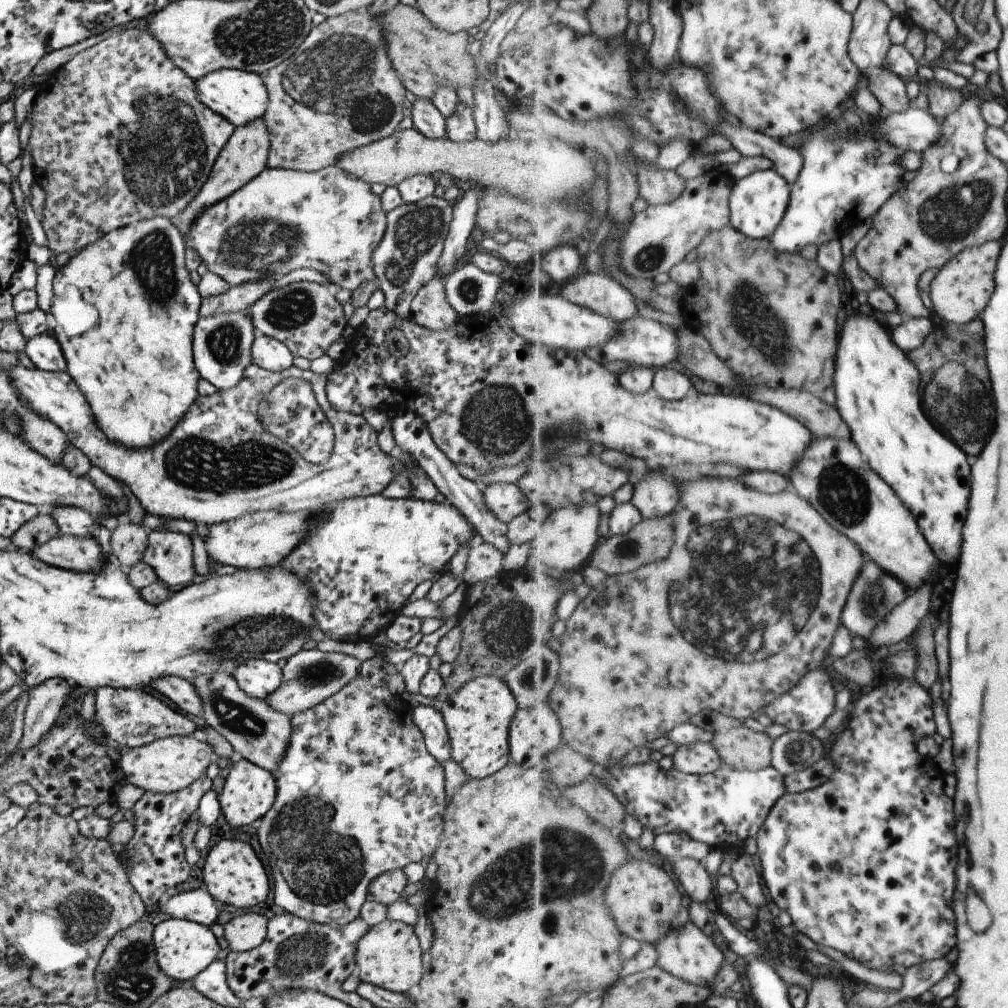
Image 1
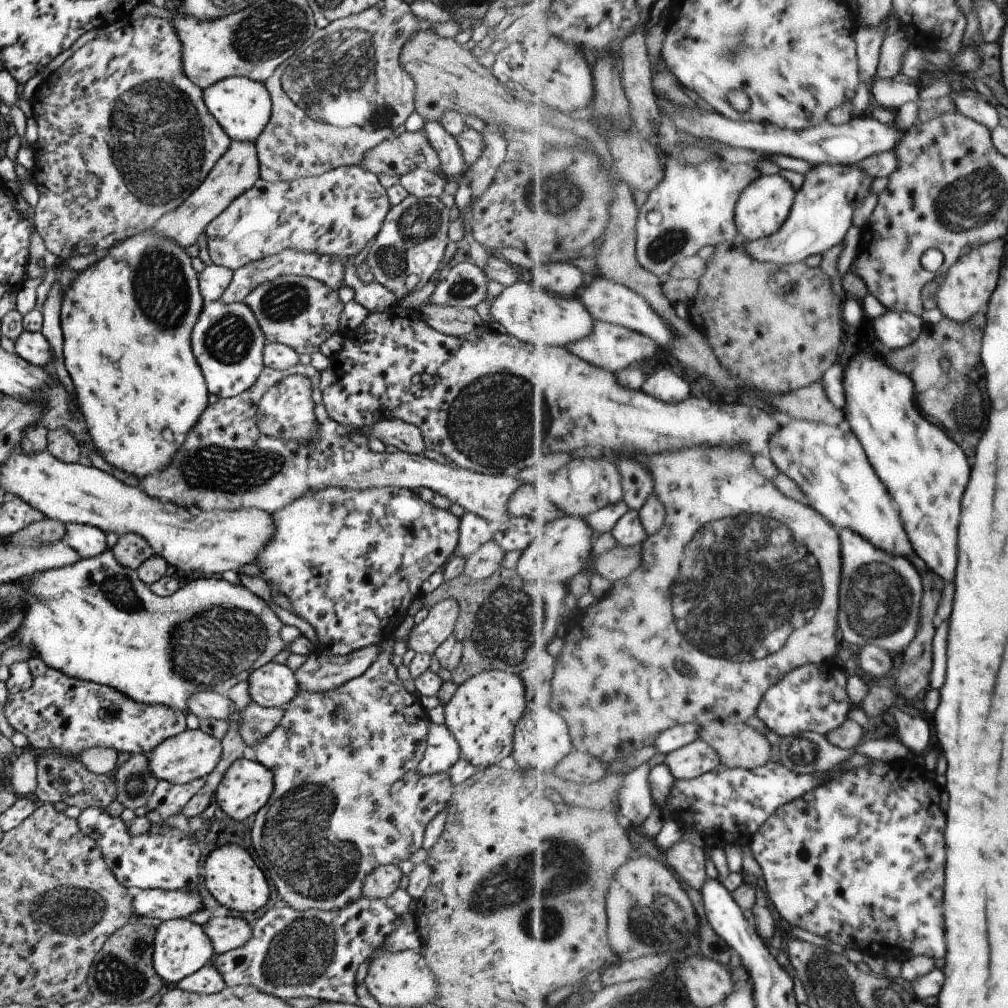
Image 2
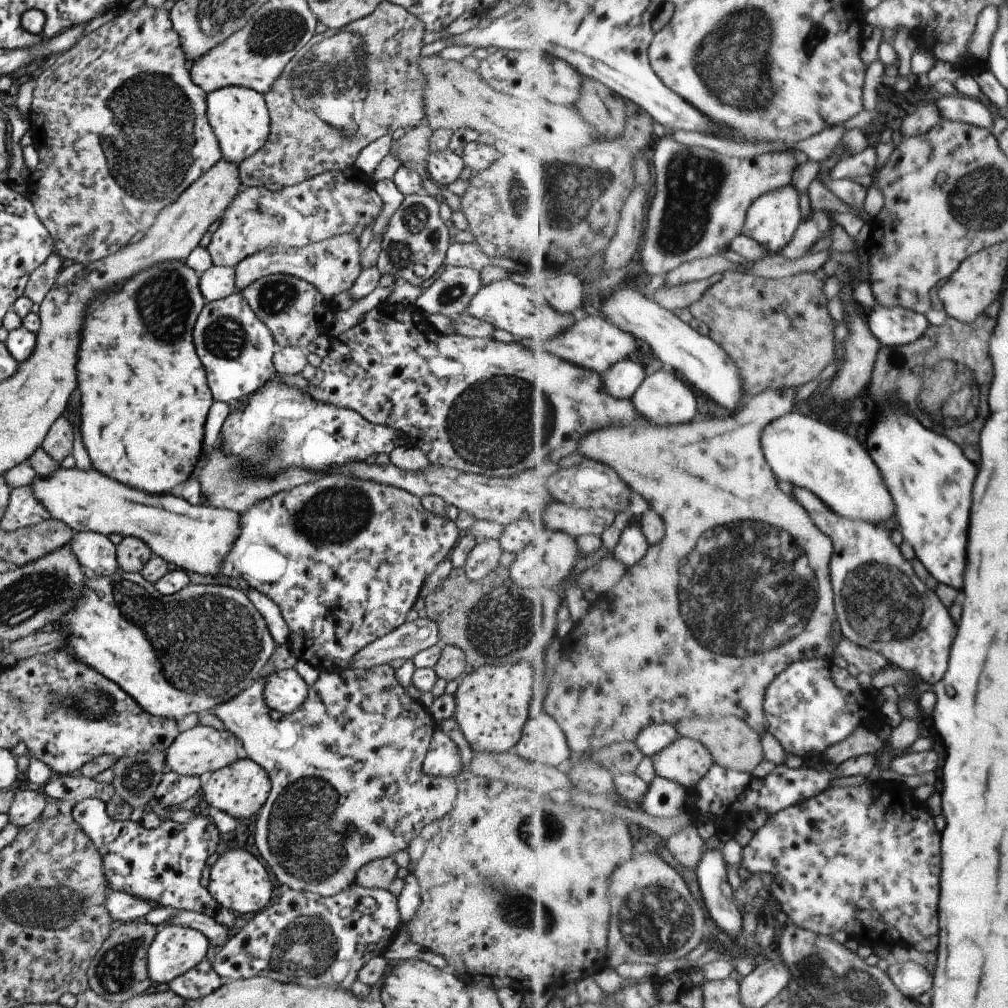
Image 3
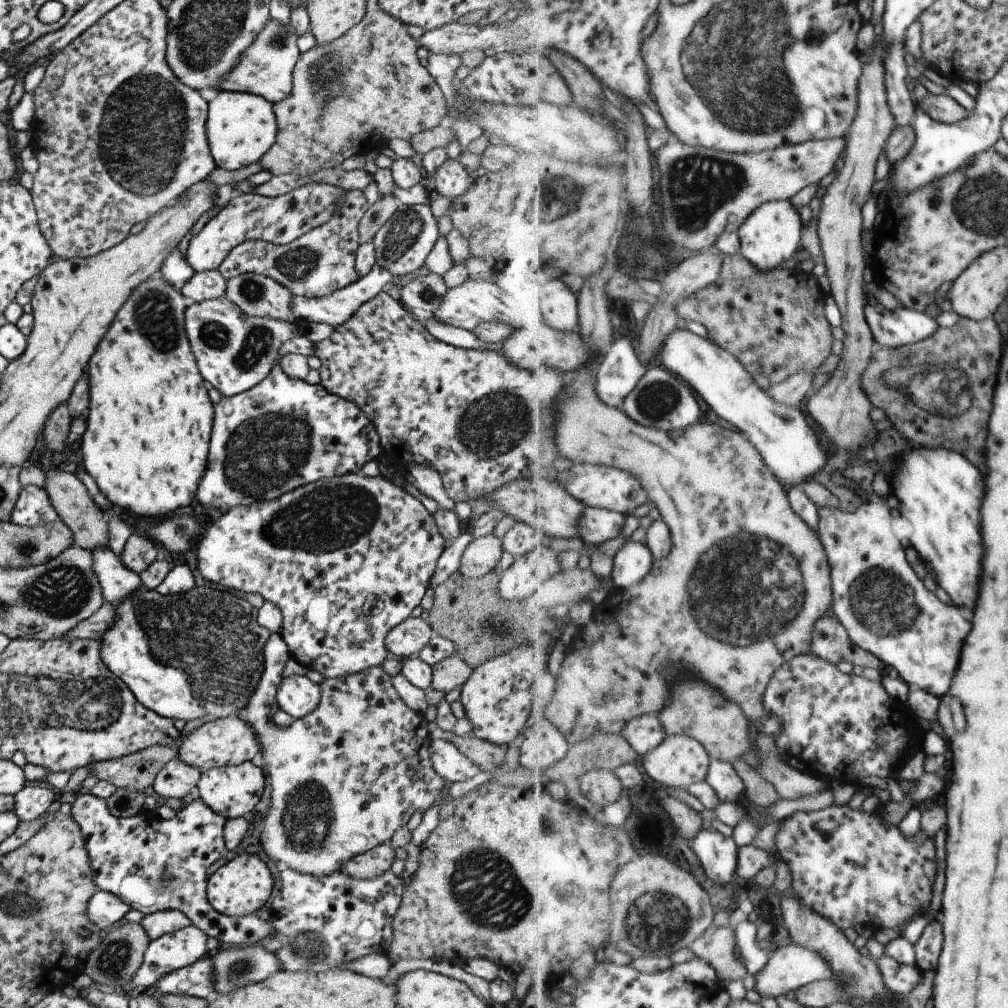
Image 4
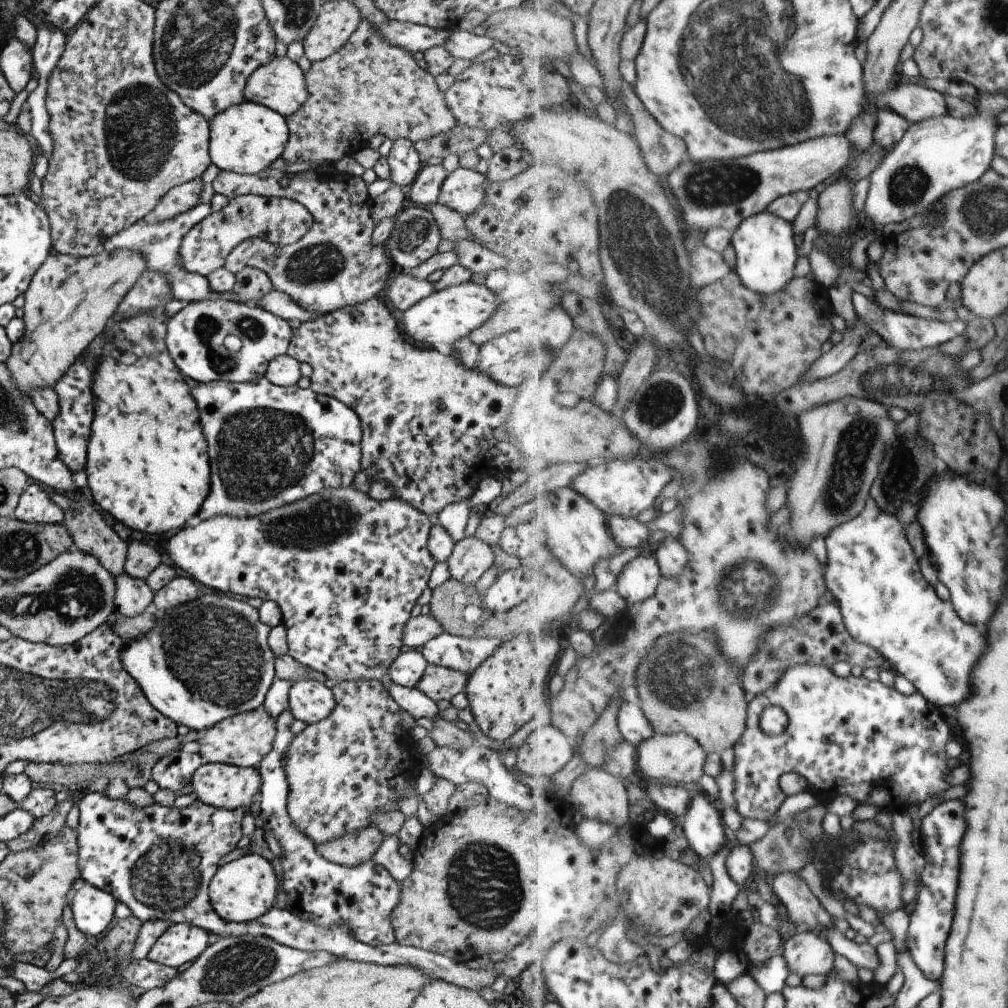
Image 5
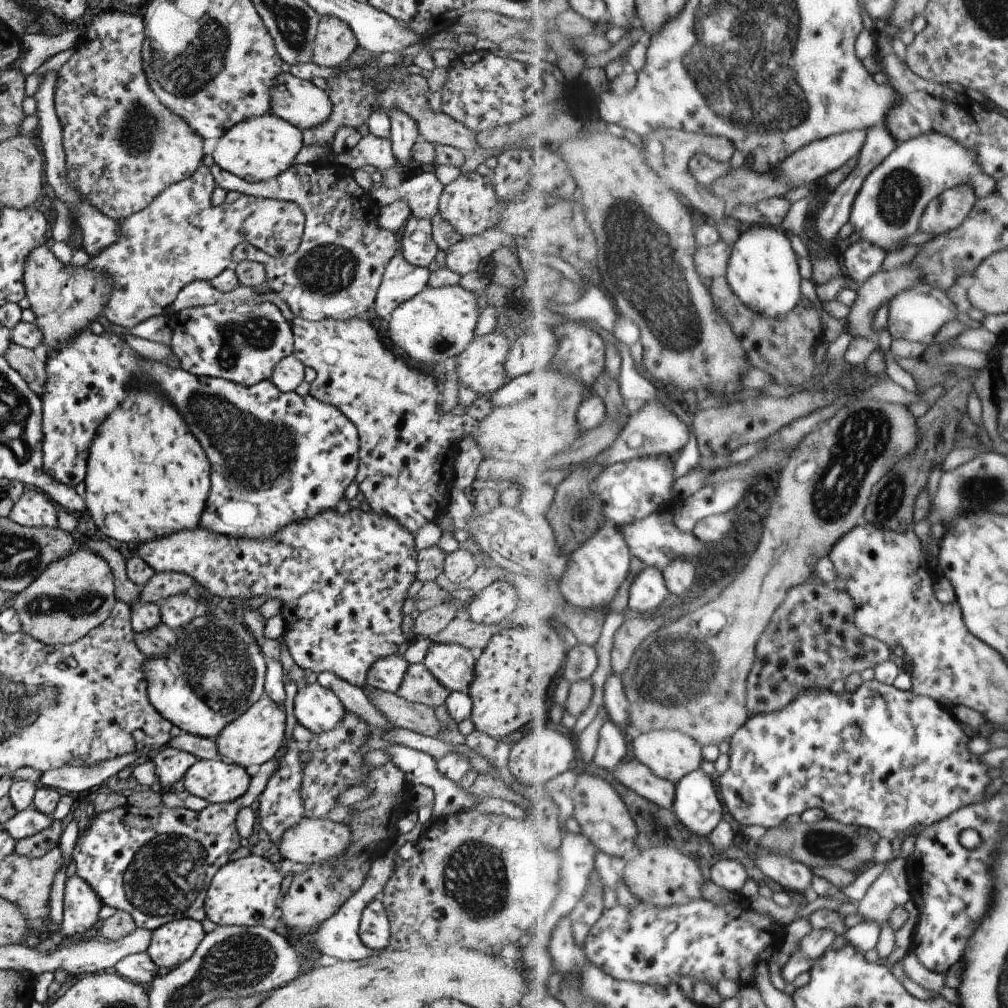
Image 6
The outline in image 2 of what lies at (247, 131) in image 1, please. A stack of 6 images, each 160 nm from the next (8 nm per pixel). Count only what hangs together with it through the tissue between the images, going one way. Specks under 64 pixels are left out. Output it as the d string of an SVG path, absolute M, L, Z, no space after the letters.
M230 141L227 150L217 159L201 184L177 208L162 214L152 226L156 233L175 241L182 249L191 246L197 236L234 198L243 194L259 179L258 158L254 143Z

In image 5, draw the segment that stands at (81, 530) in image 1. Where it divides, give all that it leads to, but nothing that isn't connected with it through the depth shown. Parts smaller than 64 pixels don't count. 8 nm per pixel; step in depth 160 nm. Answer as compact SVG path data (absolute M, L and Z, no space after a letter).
M125 573L113 577L113 580L115 580L113 606L116 612L131 617L152 609L153 593L143 580L131 578Z

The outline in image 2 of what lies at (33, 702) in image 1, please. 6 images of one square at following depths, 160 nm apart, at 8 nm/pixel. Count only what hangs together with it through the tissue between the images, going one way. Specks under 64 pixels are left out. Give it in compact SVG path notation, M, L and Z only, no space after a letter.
M28 744L7 769L9 786L17 796L33 797L36 787L35 755L33 748Z

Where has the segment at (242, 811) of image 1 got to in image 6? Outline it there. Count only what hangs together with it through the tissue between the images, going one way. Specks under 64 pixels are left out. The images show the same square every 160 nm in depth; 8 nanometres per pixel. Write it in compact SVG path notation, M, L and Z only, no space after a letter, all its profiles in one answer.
M220 759L196 760L182 778L185 793L219 804L239 798L250 781L244 768Z

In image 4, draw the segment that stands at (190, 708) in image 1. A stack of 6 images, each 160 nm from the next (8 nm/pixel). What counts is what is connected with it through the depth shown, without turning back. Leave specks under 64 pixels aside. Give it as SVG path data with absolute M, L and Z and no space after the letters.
M279 632L270 633L267 642L263 645L264 652L264 669L260 676L259 682L252 691L249 700L241 707L237 716L250 726L255 735L258 752L257 758L262 762L261 768L264 774L269 777L270 802L268 813L262 817L263 828L259 833L259 842L265 856L271 862L288 866L291 870L299 874L309 875L310 877L328 877L331 873L342 870L342 865L347 861L351 861L353 857L361 853L371 850L374 846L388 842L395 830L405 826L405 823L413 812L424 813L433 802L437 802L443 792L448 792L448 781L439 778L430 766L430 758L428 755L429 739L427 735L426 720L421 712L410 710L410 708L399 698L398 692L393 688L392 678L387 675L379 665L369 667L358 673L346 674L344 677L324 678L317 686L320 690L320 699L317 706L304 717L294 719L287 727L277 727L273 721L270 721L270 706L275 703L275 694L277 684L281 677L283 661L288 656L288 648Z

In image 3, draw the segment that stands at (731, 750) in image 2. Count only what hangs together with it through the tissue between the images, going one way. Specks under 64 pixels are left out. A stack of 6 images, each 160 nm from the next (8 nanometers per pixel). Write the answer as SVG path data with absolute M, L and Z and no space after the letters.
M734 716L695 717L681 721L676 727L681 737L697 739L701 744L708 747L713 753L715 764L722 765L727 769L751 774L765 758L760 734L752 726L749 726L745 719Z

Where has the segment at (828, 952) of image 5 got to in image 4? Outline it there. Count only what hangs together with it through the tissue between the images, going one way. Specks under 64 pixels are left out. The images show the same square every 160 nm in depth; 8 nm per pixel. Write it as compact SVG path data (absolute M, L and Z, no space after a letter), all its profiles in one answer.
M791 943L779 948L777 951L771 952L765 968L755 976L755 986L753 990L755 990L761 998L778 999L782 995L789 994L789 992L793 992L793 990L796 991L806 984L833 978L834 972L831 965L820 953Z

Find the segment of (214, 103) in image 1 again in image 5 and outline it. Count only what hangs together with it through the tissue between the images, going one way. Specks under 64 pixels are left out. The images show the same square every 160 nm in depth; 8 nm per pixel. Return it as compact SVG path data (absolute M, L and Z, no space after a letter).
M243 101L215 114L208 122L208 156L219 169L236 174L259 174L280 158L289 130L283 117L255 102Z

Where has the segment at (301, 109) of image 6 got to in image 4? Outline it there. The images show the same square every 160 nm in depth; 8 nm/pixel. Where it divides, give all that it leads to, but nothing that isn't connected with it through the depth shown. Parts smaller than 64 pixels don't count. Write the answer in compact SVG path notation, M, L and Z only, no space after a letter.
M267 19L256 37L241 52L237 62L217 81L219 91L249 93L264 98L273 104L282 101L289 94L292 70L297 62L297 34L291 23L279 24L275 19Z

